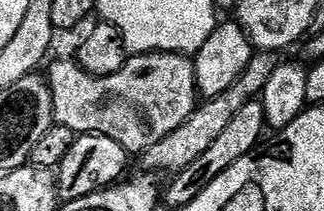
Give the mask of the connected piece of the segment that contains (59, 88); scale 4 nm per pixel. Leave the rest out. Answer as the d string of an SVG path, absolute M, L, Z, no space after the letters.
M139 53L131 56L120 71L112 75L97 77L84 71L77 60L49 62L48 80L54 103L54 120L68 127L75 135L99 133L116 139L127 154L141 155L152 143L160 143L164 135L172 135L188 115L192 115L200 104L198 87L194 83L194 62L184 53Z

